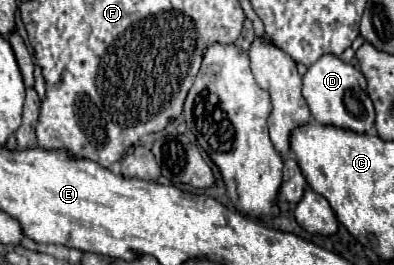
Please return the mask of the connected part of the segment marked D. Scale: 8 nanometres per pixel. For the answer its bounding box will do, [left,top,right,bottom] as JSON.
[303,55,375,133]

